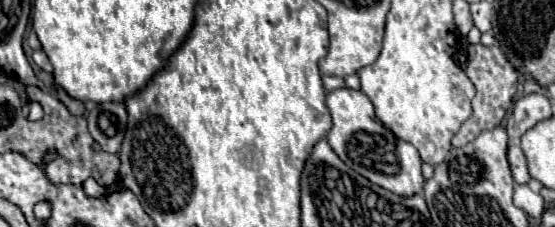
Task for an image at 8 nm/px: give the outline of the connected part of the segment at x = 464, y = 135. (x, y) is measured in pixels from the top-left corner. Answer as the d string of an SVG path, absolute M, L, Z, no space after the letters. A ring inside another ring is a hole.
M475 44L467 48L469 54L469 62L467 62L467 76L471 78L471 82L477 88L477 94L473 98L473 114L469 120L465 120L459 128L459 132L453 136L451 146L459 148L469 144L471 140L475 140L483 130L493 130L499 126L501 118L505 116L505 110L511 108L513 104L513 96L517 92L517 70L509 64L509 60L503 56L503 52L499 50L499 46L483 46L483 44Z

